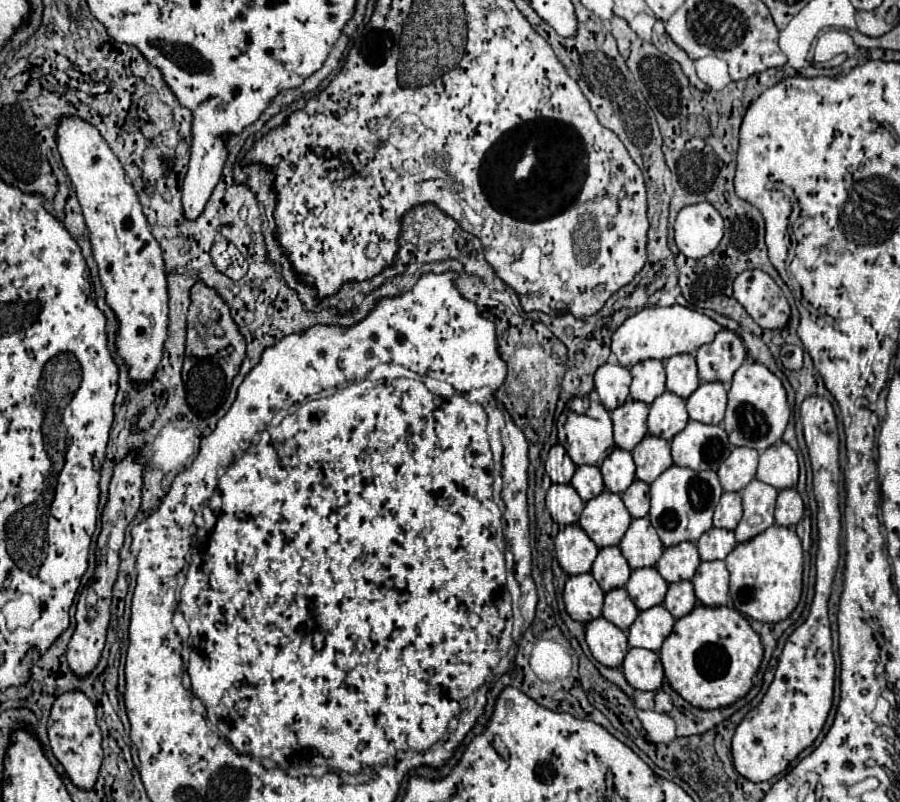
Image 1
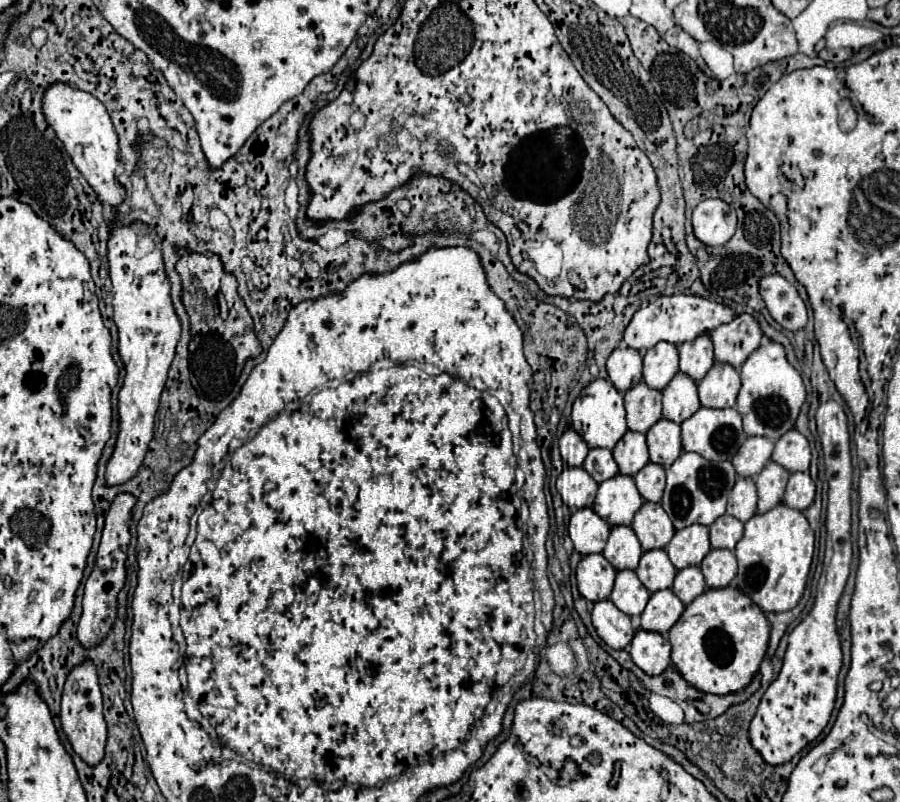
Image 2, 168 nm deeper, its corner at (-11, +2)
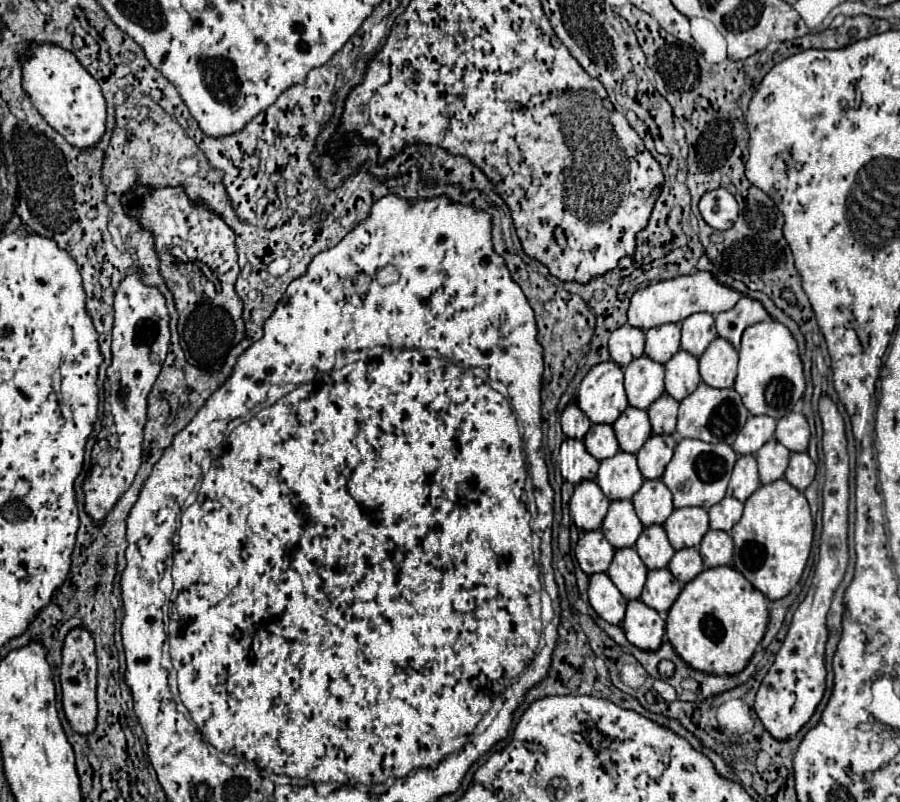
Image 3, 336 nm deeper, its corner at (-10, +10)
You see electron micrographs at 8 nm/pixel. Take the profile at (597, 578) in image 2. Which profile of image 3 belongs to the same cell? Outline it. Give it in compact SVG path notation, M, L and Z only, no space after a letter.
M601 531L583 533L575 547L575 557L587 575L605 573L613 561L613 555L615 549L611 547L611 543L607 543Z

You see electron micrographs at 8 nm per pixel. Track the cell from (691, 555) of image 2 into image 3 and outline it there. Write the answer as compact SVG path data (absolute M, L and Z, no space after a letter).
M683 507L675 509L663 527L675 551L699 547L701 539L709 531L709 517L701 507Z

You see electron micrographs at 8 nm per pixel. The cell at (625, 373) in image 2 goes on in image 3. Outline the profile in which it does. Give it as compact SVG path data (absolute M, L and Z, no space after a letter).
M625 323L623 327L615 329L609 337L611 361L615 361L619 367L629 365L633 359L643 355L643 343L645 343L645 333Z

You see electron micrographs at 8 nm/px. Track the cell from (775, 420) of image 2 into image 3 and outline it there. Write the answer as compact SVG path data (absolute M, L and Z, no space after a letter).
M765 319L763 323L747 327L739 349L739 373L735 379L735 391L741 395L743 405L751 415L781 419L793 411L795 403L805 393L805 377L797 343L785 325L775 319Z

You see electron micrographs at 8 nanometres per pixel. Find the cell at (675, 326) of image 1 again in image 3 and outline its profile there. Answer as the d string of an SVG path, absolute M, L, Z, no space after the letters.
M695 271L691 275L681 275L675 279L659 281L659 283L653 283L637 291L631 297L631 305L629 305L629 325L641 331L649 331L651 327L657 327L663 323L681 323L693 313L717 315L721 311L731 309L739 299L741 299L741 293L717 283L709 273Z

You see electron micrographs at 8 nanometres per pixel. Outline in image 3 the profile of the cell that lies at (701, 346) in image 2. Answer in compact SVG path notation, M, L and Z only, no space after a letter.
M695 313L681 323L681 349L693 357L701 357L715 339L713 315Z

